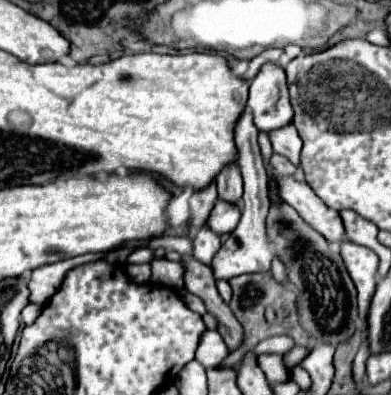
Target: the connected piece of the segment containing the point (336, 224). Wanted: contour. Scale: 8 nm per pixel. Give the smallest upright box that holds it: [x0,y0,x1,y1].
[278,176,344,242]

